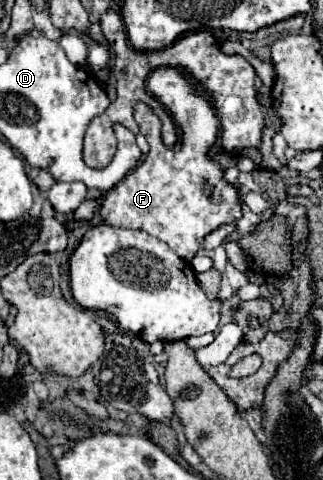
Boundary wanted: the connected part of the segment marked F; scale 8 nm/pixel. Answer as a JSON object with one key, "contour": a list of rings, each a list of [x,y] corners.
{"contour":[[[156,68],[150,74],[148,90],[172,112],[182,132],[182,144],[176,150],[168,150],[160,138],[160,118],[148,104],[136,102],[134,118],[150,144],[150,152],[142,166],[126,174],[112,192],[104,196],[100,214],[110,226],[148,232],[150,236],[166,242],[178,256],[182,256],[182,260],[190,262],[208,232],[222,224],[232,224],[242,216],[240,198],[236,194],[236,186],[228,184],[222,174],[218,174],[222,172],[220,166],[208,158],[208,148],[210,144],[216,144],[220,132],[220,122],[210,100],[204,98],[190,78],[176,68]]]}

